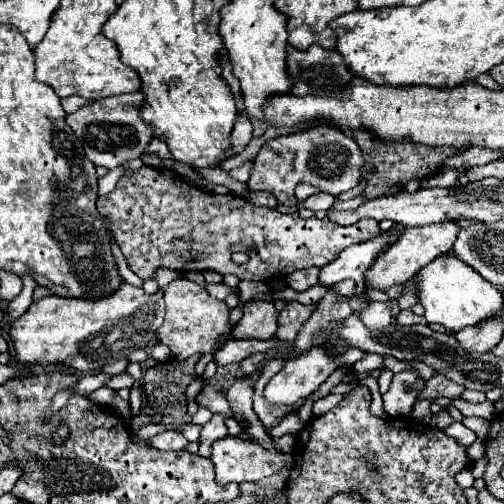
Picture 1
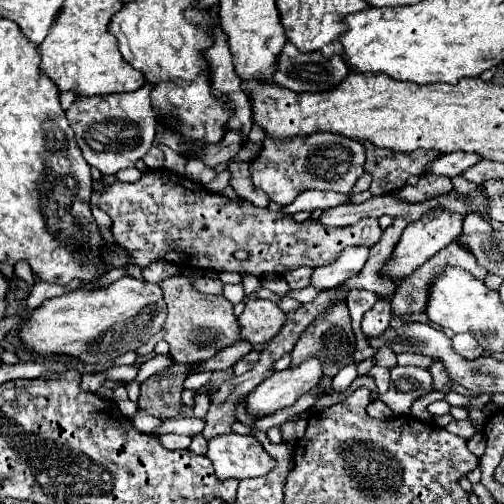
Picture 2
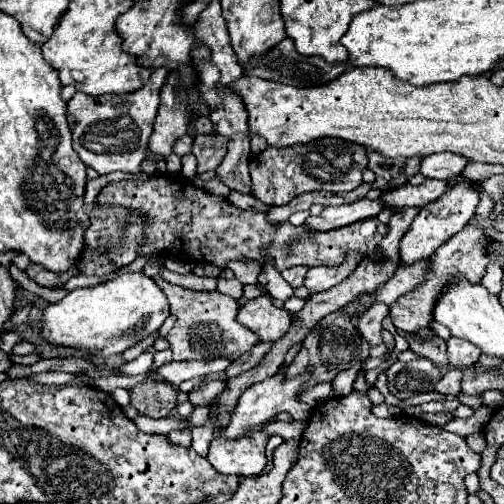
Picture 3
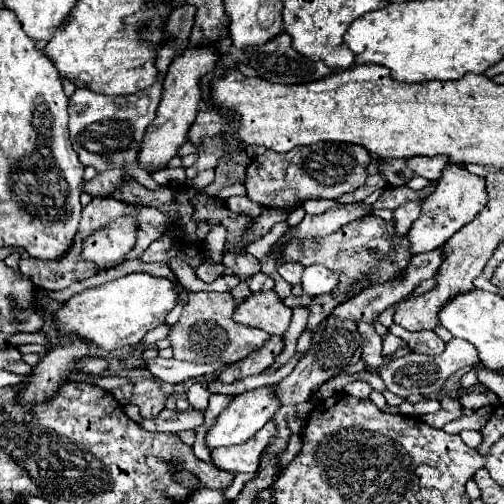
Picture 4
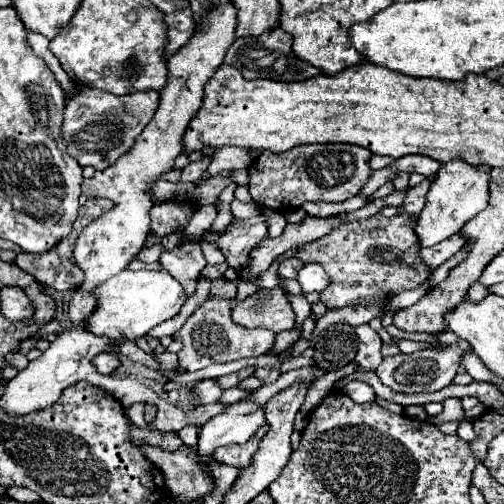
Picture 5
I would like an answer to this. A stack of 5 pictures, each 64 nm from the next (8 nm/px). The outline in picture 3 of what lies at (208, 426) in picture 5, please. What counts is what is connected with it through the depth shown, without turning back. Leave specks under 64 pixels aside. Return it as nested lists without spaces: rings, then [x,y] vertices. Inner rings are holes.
[[[272,376],[264,382],[256,382],[254,386],[250,386],[248,390],[244,390],[238,398],[238,404],[232,408],[230,412],[230,422],[228,426],[224,428],[218,428],[218,436],[226,438],[226,440],[238,440],[238,438],[244,438],[244,436],[250,436],[250,430],[272,420],[276,414],[280,412],[288,412],[292,414],[294,420],[300,420],[300,422],[306,422],[308,416],[310,416],[310,406],[304,404],[304,402],[298,402],[294,400],[294,394],[300,390],[302,382],[300,378],[294,378],[294,380],[288,380],[286,376]]]

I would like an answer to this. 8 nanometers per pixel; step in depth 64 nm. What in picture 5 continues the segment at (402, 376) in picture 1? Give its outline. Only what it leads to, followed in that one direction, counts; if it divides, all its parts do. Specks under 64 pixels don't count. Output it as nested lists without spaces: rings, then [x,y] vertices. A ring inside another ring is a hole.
[[[460,340],[456,344],[450,344],[446,350],[422,350],[422,352],[412,352],[412,354],[396,354],[390,358],[384,358],[382,364],[376,368],[376,376],[380,378],[380,382],[388,388],[392,388],[394,392],[402,392],[402,394],[420,394],[420,392],[438,392],[442,388],[446,388],[452,378],[456,376],[458,368],[460,368],[460,356],[464,350],[468,348],[468,342]]]

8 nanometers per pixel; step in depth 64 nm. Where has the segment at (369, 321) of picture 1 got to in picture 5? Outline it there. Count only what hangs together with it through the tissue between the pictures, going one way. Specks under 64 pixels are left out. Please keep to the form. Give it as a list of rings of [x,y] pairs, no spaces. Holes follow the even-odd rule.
[[[368,324],[356,328],[356,336],[358,336],[358,352],[354,362],[364,370],[374,370],[382,360],[380,336]]]

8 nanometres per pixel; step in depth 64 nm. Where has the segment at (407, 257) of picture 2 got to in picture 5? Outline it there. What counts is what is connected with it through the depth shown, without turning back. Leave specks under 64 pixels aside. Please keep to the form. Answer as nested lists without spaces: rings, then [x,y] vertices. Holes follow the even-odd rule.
[[[450,160],[448,164],[442,164],[436,180],[428,190],[426,206],[416,222],[420,246],[434,246],[440,240],[446,240],[448,236],[460,232],[460,228],[472,220],[472,216],[482,212],[488,206],[488,184],[490,174],[478,170],[478,166],[468,164],[466,160]]]

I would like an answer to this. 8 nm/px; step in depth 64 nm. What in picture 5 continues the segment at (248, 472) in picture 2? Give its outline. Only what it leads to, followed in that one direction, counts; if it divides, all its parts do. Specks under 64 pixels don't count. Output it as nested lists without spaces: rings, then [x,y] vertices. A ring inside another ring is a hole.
[[[264,424],[264,426],[258,428],[258,432],[254,432],[254,434],[250,436],[248,442],[244,442],[244,444],[230,444],[230,446],[220,446],[220,448],[216,448],[214,458],[216,458],[218,462],[222,462],[222,464],[236,466],[236,468],[244,468],[244,466],[250,462],[252,452],[256,452],[258,442],[262,440],[262,436],[264,436],[266,432],[268,432],[268,426]]]

